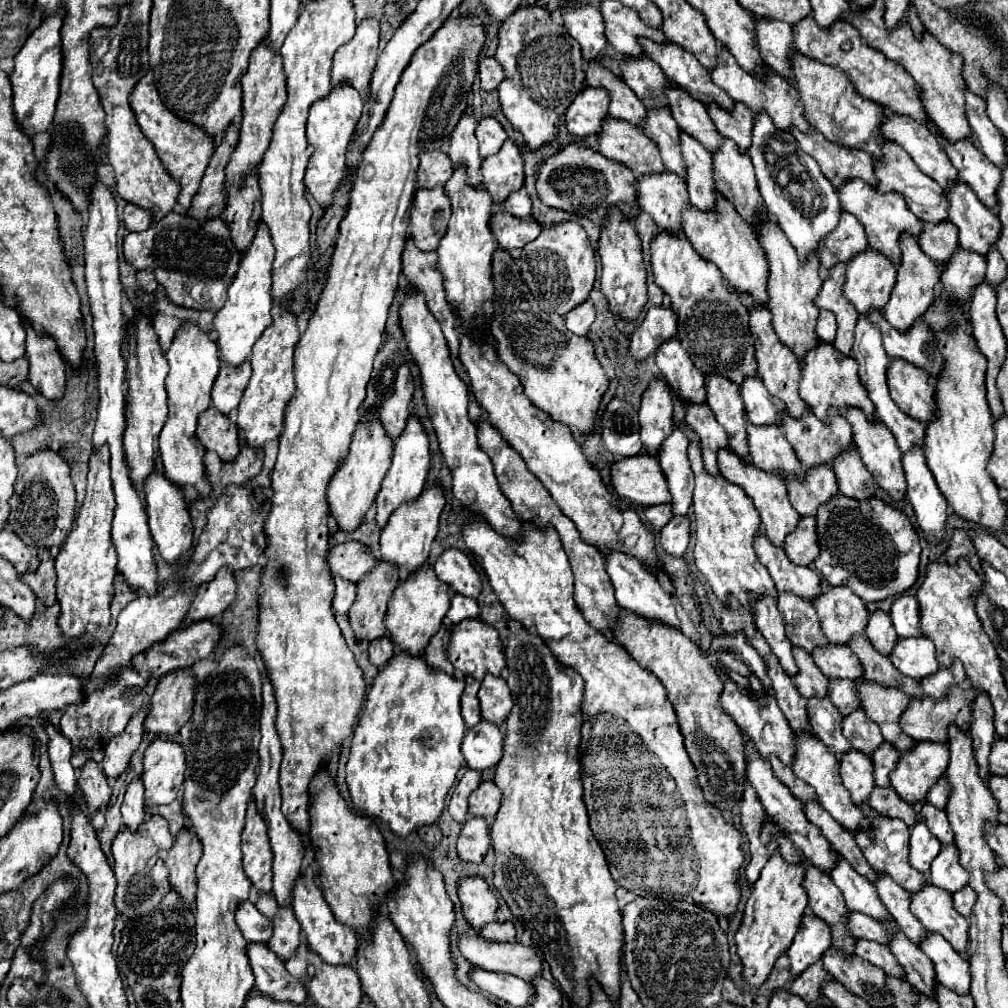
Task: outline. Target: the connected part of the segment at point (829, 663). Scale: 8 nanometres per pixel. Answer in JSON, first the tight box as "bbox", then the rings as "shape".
{"bbox":[813,644,863,680],"shape":[[[827,644],[827,648],[819,648],[813,656],[815,664],[825,676],[837,676],[837,678],[847,678],[855,680],[863,676],[863,668],[857,660],[857,656],[851,652],[849,646],[843,644]]]}

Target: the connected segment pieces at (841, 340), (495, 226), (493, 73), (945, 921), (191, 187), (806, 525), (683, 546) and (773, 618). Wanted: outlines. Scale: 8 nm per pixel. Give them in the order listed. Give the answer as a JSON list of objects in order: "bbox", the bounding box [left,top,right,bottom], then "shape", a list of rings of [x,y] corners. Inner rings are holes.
[{"bbox":[815,264,855,354],"shape":[[[835,264],[835,268],[829,270],[827,280],[821,286],[819,296],[815,298],[815,304],[819,308],[827,308],[837,316],[837,338],[835,348],[843,354],[851,354],[853,344],[853,332],[855,332],[855,306],[843,296],[843,282],[845,282],[845,264]]]},{"bbox":[491,212,541,248],"shape":[[[497,212],[491,216],[491,232],[501,248],[523,248],[527,242],[535,240],[541,232],[533,216],[515,218],[509,212]]]},{"bbox":[479,58,503,90],"shape":[[[481,58],[479,60],[479,76],[483,90],[495,90],[503,80],[503,68],[497,64],[495,58]]]},{"bbox":[911,882,969,954],"shape":[[[927,882],[921,892],[911,892],[911,912],[927,930],[939,932],[959,954],[965,952],[969,924],[951,908],[951,894]]]},{"bbox":[129,70,213,208],"shape":[[[151,70],[131,90],[129,104],[131,104],[133,112],[135,112],[135,118],[137,118],[137,124],[139,124],[141,132],[155,146],[155,152],[161,156],[161,162],[163,162],[165,170],[181,186],[177,202],[183,208],[191,208],[191,200],[193,200],[193,196],[197,192],[197,186],[199,186],[201,176],[205,172],[205,166],[207,166],[207,162],[209,162],[209,158],[213,154],[213,140],[203,130],[179,120],[177,116],[173,116],[163,106],[163,102],[159,100],[159,92],[155,88],[155,82],[153,82],[153,72]]]},{"bbox":[783,516,819,566],"shape":[[[801,516],[799,524],[795,526],[795,532],[787,536],[787,540],[783,542],[783,550],[795,564],[803,564],[803,566],[809,566],[817,558],[819,546],[815,542],[813,516]]]},{"bbox":[659,516,689,556],"shape":[[[673,516],[667,526],[659,532],[659,542],[663,550],[671,556],[683,556],[689,544],[689,518],[687,516]]]},{"bbox":[755,596,797,676],"shape":[[[761,596],[755,602],[755,624],[761,630],[761,634],[765,636],[767,644],[771,646],[771,652],[779,658],[783,670],[791,676],[797,672],[793,654],[791,654],[791,642],[785,636],[783,630],[783,618],[779,616],[777,610],[777,600],[771,600],[771,596]]]}]

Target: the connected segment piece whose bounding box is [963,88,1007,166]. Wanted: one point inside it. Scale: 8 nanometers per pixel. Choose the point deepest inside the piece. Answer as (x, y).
(987, 138)

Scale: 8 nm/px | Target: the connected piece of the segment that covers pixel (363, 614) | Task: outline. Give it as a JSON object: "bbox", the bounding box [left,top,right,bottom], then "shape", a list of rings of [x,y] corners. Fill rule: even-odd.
{"bbox":[349,562,399,642],"shape":[[[379,562],[373,572],[357,582],[357,600],[349,610],[349,622],[359,640],[373,642],[385,636],[387,604],[399,580],[399,570]]]}

